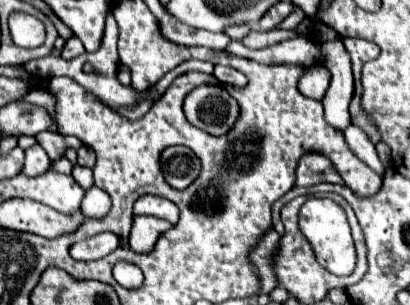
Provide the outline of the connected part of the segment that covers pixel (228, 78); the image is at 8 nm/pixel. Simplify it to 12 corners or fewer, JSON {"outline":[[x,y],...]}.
{"outline":[[215,65],[213,75],[221,85],[245,87],[247,77],[233,69]]}

